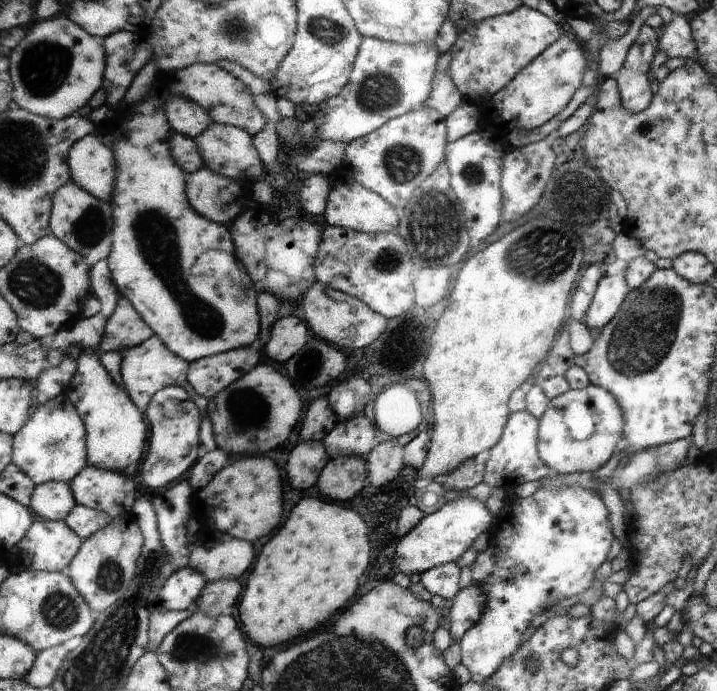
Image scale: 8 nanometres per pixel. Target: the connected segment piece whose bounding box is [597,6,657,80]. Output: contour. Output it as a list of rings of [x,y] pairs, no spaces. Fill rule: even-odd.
[[[643,6],[641,10],[637,10],[631,16],[631,26],[629,26],[629,30],[621,38],[603,42],[603,48],[599,50],[599,58],[597,58],[597,68],[599,68],[601,76],[605,76],[609,80],[615,80],[617,70],[621,68],[621,62],[625,58],[625,52],[627,52],[629,44],[637,38],[639,30],[645,26],[645,20],[649,16],[657,16],[657,8]]]

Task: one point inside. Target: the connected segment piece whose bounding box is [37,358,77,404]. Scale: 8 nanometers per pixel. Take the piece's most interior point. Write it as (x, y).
(52, 380)

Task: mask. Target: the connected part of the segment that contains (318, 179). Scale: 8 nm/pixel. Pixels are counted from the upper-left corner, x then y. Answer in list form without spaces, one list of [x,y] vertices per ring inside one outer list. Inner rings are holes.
[[[313,176],[309,180],[309,184],[305,184],[301,188],[301,192],[303,192],[303,208],[309,214],[319,216],[317,224],[321,224],[325,220],[325,214],[327,214],[327,208],[329,208],[331,190],[333,190],[333,184],[329,182],[327,176]]]

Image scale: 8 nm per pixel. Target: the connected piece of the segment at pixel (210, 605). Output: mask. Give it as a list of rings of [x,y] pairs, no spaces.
[[[217,580],[209,582],[203,596],[199,598],[197,606],[201,612],[205,612],[211,618],[217,618],[221,614],[235,614],[239,612],[235,606],[239,604],[239,596],[245,592],[237,580]]]

